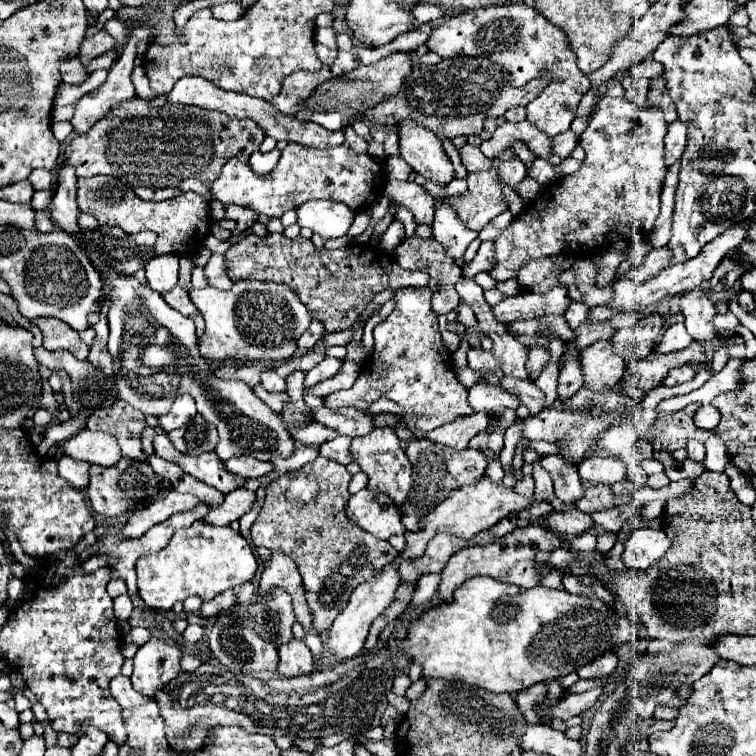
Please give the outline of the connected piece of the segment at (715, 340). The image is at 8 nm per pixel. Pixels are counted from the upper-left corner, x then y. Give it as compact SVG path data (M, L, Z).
M694 288L686 292L680 298L680 310L686 318L684 324L688 334L700 344L708 346L710 352L718 352L720 348L734 346L732 338L718 338L718 330L712 324L712 318L716 316L716 308L702 288Z

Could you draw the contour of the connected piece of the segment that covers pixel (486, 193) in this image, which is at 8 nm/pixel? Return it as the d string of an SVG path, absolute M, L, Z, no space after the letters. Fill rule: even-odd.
M500 164L500 168L490 168L486 172L468 174L468 190L456 198L448 198L448 204L456 208L456 214L460 216L460 220L464 220L466 228L480 232L496 214L508 210L508 206L504 204L506 198L500 192L500 182L508 182L510 186L516 186L524 178L526 178L526 168L522 164Z

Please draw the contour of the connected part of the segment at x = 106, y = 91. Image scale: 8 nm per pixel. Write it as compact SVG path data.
M144 24L144 26L134 26L130 36L128 36L128 42L124 44L124 48L120 50L120 58L114 62L114 66L110 68L108 72L108 78L106 82L96 88L94 92L88 92L86 96L82 96L76 104L76 110L74 110L74 116L72 116L72 126L78 134L84 134L88 132L88 128L92 128L92 124L96 120L100 120L100 116L104 116L104 112L108 112L108 108L116 108L116 104L122 104L124 100L130 100L135 97L134 84L132 84L132 70L134 70L134 58L136 58L136 44L140 40L144 42L150 42L154 36L154 28L150 28L150 24Z

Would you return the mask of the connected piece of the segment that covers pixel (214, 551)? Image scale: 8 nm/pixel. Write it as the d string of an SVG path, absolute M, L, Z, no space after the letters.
M196 520L190 528L178 530L164 550L142 556L136 562L138 594L146 606L170 610L174 602L186 600L188 596L212 600L216 594L252 580L256 568L258 562L252 548L240 532L234 532L230 526L212 528L210 524L204 524L204 520Z

